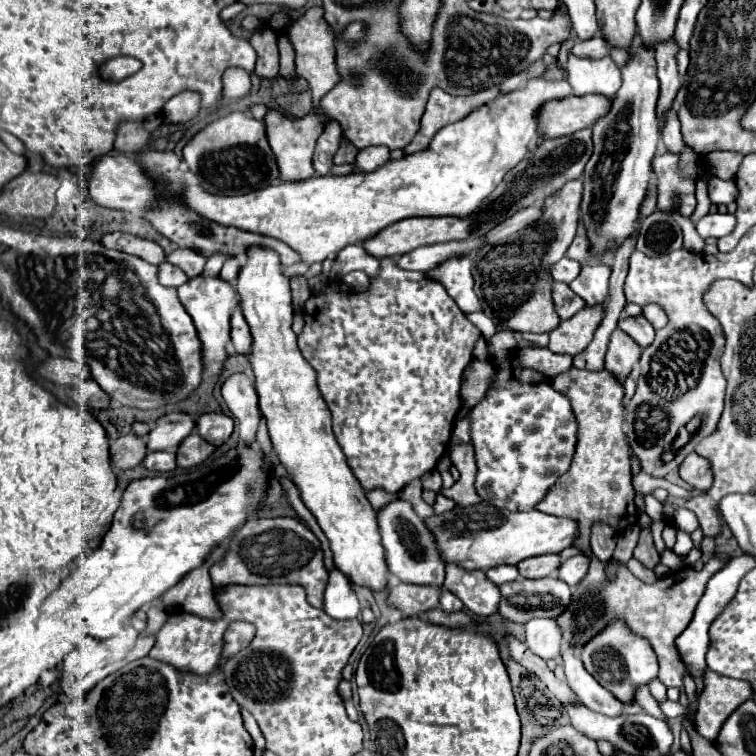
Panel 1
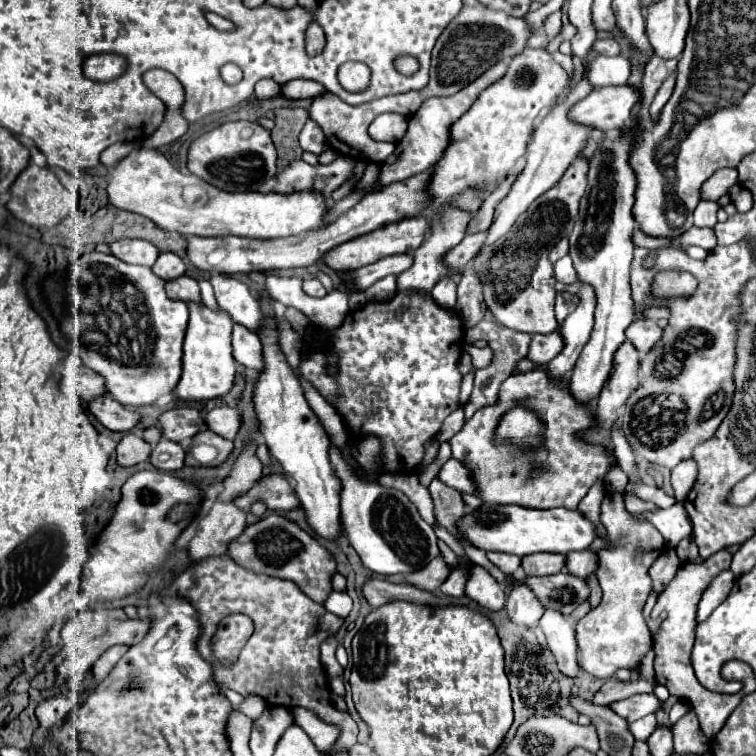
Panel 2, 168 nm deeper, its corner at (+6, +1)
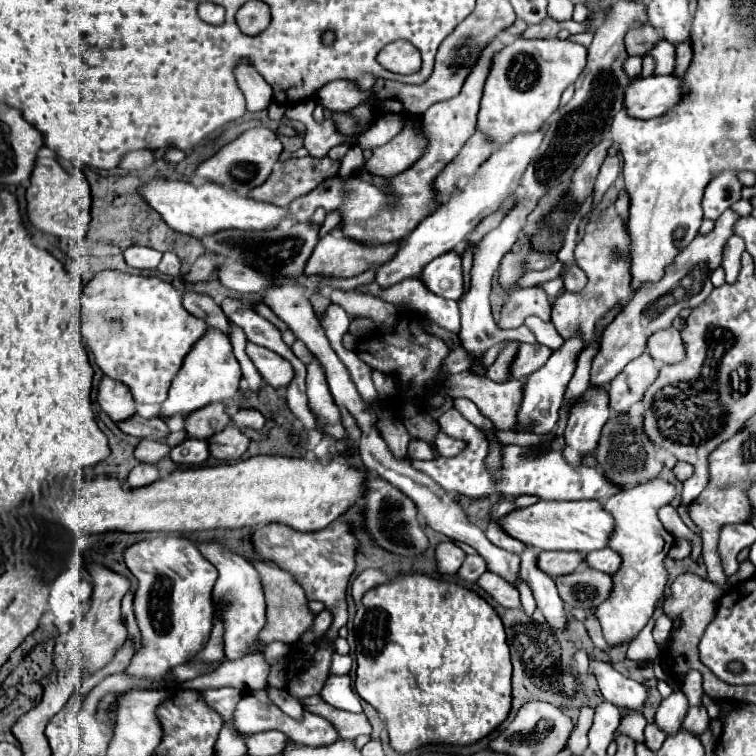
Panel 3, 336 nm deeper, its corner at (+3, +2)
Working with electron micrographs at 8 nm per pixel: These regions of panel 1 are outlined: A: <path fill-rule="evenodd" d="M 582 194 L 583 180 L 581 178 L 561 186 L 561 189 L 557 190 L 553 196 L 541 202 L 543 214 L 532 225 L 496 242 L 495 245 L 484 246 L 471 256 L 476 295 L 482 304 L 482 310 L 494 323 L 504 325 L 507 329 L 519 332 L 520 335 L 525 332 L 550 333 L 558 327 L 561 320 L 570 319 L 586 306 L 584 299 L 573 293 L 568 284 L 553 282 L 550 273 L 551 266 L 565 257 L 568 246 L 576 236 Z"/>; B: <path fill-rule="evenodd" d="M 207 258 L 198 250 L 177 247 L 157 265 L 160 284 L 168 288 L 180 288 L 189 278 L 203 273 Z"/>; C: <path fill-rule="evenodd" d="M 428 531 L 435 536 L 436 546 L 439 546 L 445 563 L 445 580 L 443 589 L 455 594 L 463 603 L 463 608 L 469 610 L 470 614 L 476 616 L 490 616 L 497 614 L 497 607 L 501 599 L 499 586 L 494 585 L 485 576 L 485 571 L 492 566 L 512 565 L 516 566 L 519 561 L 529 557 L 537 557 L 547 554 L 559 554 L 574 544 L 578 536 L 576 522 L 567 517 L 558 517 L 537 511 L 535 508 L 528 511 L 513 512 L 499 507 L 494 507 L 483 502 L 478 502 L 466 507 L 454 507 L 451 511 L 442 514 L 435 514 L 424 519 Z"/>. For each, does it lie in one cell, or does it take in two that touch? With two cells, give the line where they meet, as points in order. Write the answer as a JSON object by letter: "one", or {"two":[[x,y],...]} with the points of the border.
{"A":{"two":[[553,282],[551,294],[555,312],[560,320]]},"B":{"two":[[165,260],[175,264],[188,278]]},"C":{"two":[[445,564],[457,563],[462,568],[477,568],[484,572]]}}

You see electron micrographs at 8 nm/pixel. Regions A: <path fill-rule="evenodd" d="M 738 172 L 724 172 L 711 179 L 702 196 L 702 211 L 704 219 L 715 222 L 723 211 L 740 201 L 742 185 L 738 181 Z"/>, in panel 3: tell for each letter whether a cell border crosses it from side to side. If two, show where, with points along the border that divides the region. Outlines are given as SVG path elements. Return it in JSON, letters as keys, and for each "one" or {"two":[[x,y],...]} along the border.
{"A":"one"}

